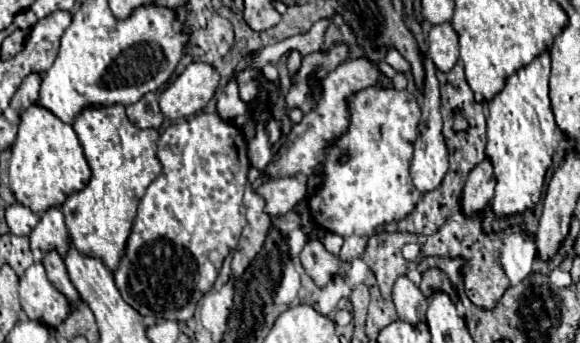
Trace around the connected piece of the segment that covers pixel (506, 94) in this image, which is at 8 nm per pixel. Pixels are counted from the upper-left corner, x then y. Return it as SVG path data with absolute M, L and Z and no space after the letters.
M544 50L530 64L510 74L504 88L492 100L488 100L486 156L494 164L496 194L492 198L492 208L498 216L520 214L526 208L532 208L542 196L544 176L558 146L556 120L552 116L552 104L548 96L548 78L550 54Z

